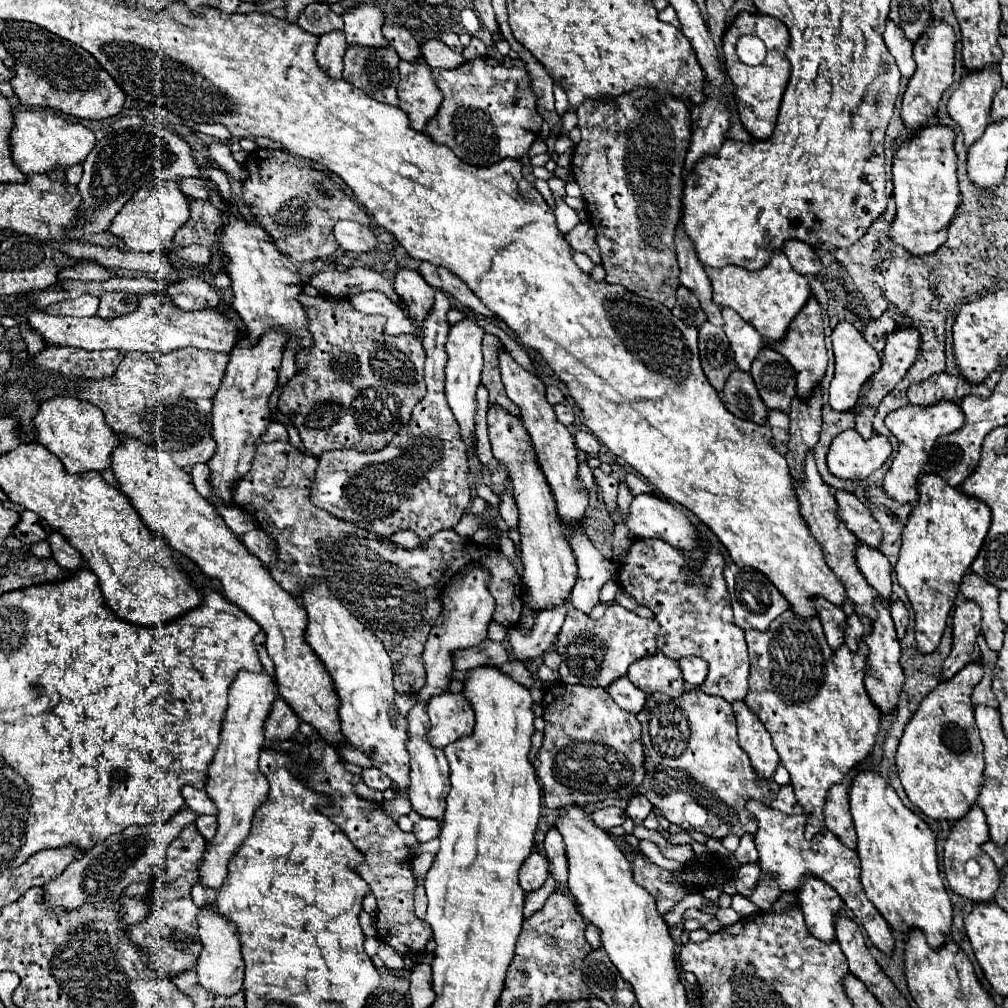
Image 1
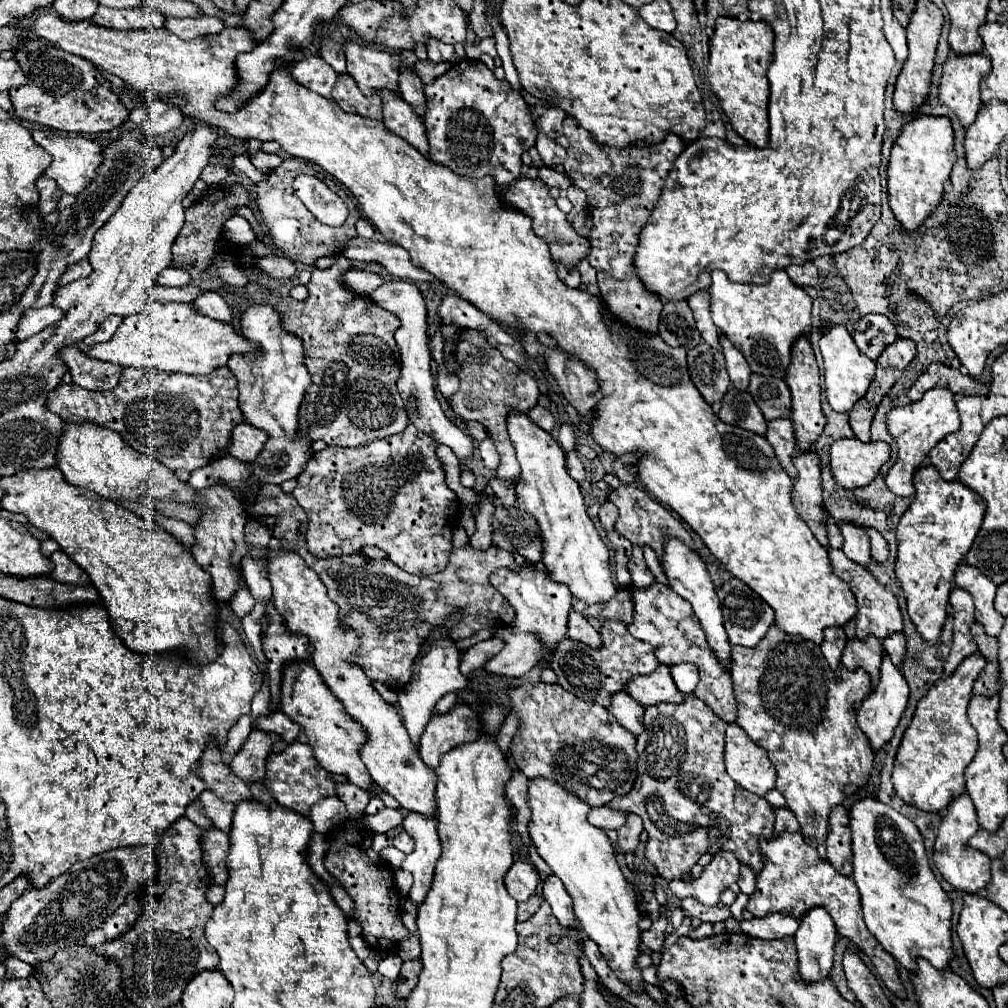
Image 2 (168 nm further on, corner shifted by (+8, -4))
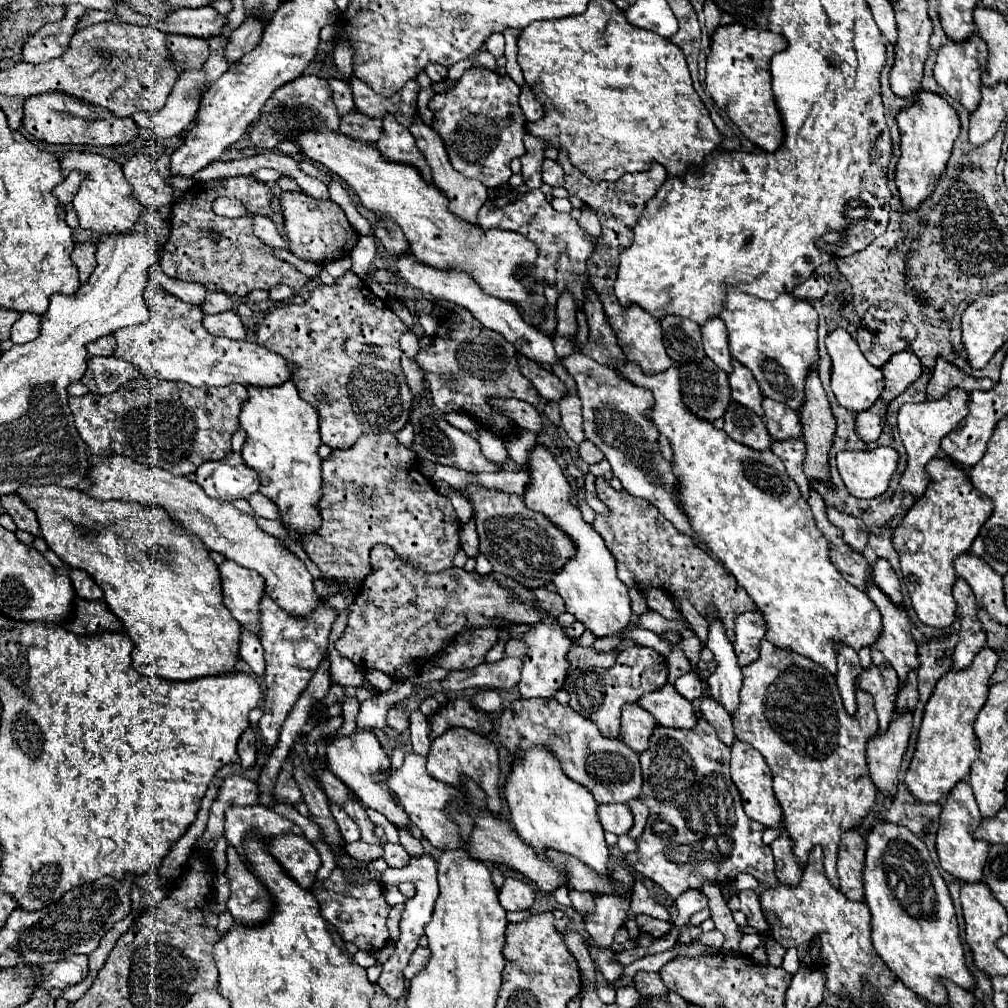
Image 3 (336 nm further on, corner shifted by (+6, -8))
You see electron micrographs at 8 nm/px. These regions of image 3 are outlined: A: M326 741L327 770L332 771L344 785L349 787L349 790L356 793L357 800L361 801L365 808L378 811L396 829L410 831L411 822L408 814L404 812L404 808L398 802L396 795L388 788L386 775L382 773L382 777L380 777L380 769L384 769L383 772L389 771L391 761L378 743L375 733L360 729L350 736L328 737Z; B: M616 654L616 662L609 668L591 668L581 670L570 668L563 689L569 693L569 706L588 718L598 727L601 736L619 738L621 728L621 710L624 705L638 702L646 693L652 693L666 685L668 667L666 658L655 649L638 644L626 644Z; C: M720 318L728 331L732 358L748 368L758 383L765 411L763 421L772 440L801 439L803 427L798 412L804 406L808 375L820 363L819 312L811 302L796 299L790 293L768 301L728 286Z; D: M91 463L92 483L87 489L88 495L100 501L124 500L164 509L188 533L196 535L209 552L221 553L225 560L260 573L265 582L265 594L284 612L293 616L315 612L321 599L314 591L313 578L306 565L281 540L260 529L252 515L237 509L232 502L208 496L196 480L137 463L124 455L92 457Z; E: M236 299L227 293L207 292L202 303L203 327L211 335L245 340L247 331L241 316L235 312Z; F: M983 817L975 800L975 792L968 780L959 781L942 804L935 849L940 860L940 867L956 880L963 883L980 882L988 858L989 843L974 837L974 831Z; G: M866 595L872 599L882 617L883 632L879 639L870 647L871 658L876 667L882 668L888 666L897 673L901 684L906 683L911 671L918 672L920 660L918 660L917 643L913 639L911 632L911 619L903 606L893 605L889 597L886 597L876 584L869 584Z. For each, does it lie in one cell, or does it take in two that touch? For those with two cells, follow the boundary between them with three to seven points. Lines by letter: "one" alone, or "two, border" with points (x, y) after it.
A: one
B: one
C: two, border (763, 398), (777, 400), (797, 412)
D: one
E: two, border (233, 309), (218, 312), (203, 314)
F: one
G: one

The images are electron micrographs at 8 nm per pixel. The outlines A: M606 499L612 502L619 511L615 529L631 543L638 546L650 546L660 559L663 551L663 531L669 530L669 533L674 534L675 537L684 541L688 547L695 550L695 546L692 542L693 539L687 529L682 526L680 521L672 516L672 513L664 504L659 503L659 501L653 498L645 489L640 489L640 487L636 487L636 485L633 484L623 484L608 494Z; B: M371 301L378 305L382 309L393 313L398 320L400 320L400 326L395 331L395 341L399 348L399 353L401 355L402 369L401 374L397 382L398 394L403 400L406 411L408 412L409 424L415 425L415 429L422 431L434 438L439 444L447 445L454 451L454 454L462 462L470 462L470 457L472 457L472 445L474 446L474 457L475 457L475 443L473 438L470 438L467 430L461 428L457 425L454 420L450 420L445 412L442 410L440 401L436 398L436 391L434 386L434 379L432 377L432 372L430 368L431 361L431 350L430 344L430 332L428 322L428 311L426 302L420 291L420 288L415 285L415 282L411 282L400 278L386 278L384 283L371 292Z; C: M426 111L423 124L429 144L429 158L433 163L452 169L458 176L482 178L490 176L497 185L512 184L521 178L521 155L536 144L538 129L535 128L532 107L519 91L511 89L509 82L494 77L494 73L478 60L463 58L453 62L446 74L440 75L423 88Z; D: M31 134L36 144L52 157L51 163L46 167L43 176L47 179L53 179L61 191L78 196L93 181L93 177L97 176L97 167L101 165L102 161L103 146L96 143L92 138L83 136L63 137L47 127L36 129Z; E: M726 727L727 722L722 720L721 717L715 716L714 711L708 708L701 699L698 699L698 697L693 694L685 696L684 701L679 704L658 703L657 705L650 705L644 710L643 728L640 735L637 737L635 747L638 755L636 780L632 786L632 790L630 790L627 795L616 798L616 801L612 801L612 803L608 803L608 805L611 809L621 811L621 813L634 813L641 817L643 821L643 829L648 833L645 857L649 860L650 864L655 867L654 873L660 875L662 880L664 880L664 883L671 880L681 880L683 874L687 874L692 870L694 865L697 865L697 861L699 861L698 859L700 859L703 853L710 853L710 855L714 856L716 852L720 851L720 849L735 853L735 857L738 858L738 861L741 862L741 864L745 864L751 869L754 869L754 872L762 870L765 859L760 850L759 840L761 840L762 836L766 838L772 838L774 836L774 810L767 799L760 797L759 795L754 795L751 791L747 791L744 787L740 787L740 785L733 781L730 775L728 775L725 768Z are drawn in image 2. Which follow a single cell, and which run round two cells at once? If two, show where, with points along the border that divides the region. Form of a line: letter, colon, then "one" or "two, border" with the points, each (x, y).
A: one
B: one
C: one
D: one
E: one

